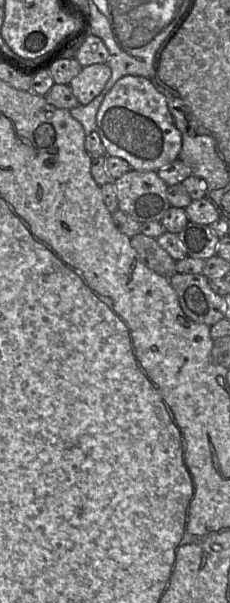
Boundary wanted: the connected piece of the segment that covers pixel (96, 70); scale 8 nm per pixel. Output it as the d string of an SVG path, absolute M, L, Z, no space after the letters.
M92 64L82 68L69 83L80 105L89 104L104 89L111 77L111 68L106 64Z

